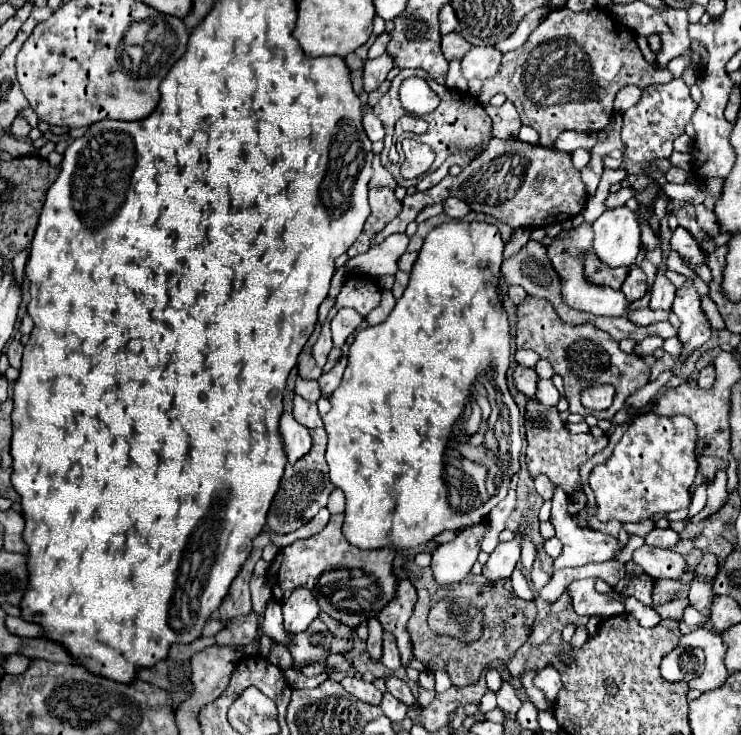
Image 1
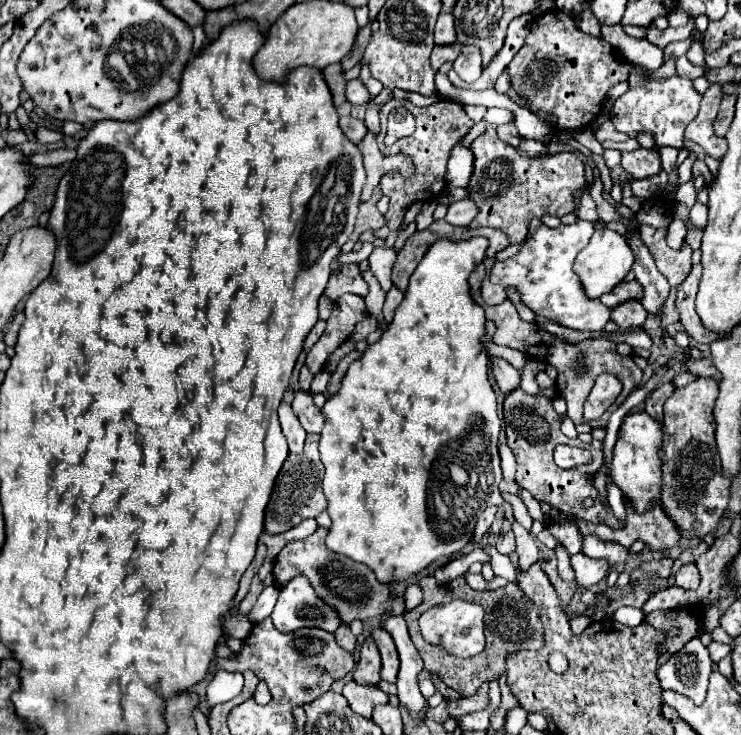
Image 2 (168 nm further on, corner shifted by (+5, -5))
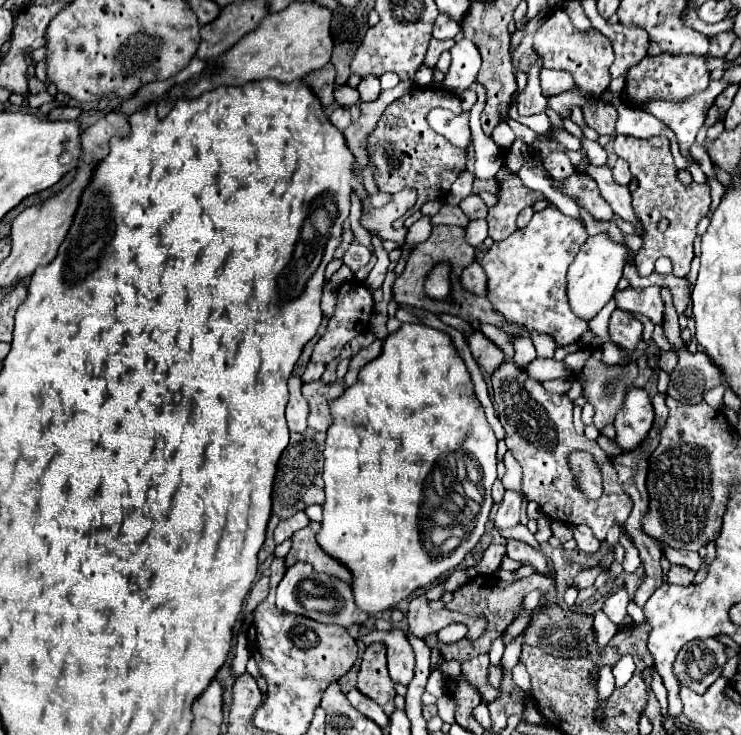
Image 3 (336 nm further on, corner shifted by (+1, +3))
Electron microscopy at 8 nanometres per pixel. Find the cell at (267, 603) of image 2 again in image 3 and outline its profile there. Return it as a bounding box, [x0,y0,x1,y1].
[269,558,285,588]

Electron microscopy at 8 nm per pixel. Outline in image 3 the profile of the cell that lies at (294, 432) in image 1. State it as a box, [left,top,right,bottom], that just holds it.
[287,376,309,434]

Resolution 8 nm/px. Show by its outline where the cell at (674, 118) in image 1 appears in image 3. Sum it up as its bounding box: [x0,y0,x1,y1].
[619,54,709,106]

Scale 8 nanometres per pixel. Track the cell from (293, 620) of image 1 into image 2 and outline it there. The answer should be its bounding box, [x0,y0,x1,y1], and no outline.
[271,576,341,632]

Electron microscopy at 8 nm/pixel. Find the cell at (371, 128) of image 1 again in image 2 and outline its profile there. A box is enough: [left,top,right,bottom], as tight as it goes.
[339,116,365,142]

